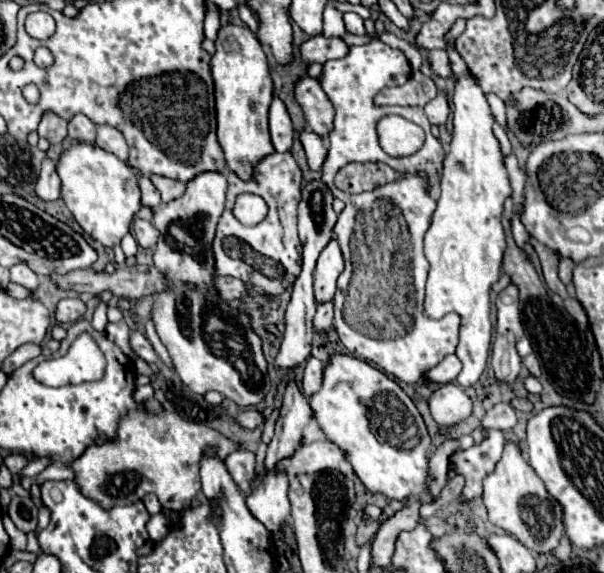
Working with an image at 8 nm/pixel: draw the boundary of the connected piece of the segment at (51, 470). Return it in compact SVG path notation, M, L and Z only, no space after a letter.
M60 461L52 462L44 471L35 477L24 477L22 479L22 486L29 491L29 487L33 484L42 485L45 481L54 480L74 480L74 472L70 467L62 465Z

